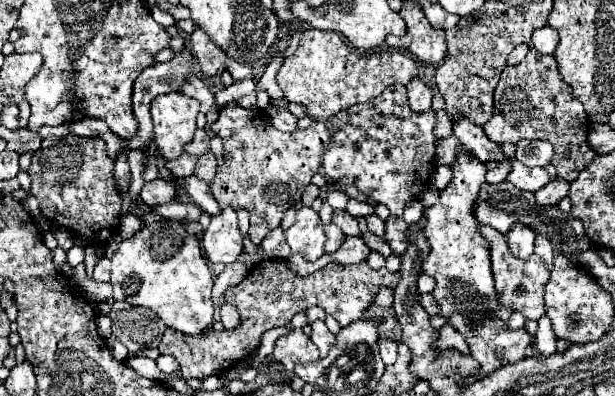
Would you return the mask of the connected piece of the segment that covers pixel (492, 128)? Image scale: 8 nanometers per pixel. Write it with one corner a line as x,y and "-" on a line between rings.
530,48
520,64
506,66
502,70
498,86
494,90
494,116
484,124
486,136
500,144
504,144
506,140
518,142
522,138
548,140
556,150
552,164
558,176
572,182
596,154
588,146
586,138
590,130
590,118
586,116
582,102
574,98
570,90
572,86
566,84
560,76
556,58
542,56
534,48

